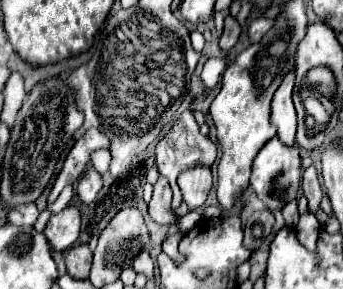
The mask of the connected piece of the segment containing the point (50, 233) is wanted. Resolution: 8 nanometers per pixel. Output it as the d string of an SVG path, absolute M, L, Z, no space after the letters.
M67 206L59 214L51 214L47 226L45 226L45 236L55 252L63 252L75 244L79 238L79 210L75 206Z

